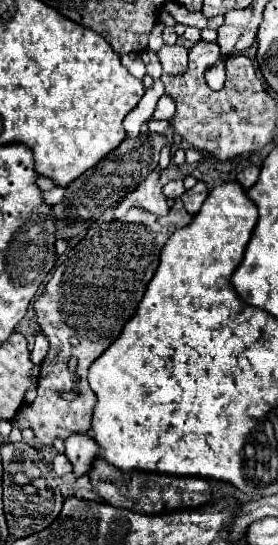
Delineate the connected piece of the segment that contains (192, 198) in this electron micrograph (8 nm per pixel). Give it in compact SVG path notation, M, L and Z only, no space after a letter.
M196 182L194 188L186 190L182 194L182 202L184 202L184 208L190 212L190 214L196 214L200 210L200 206L204 204L204 200L208 198L208 186L204 182Z

